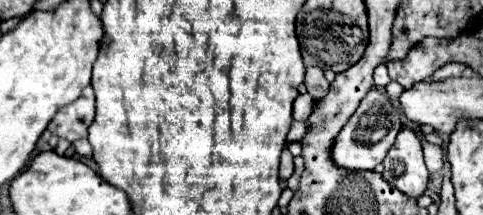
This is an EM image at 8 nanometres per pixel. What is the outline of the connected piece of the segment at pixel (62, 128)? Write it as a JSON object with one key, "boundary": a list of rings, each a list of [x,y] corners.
{"boundary":[[[87,86],[79,96],[79,100],[61,108],[53,116],[53,120],[49,122],[49,130],[55,136],[65,138],[73,144],[75,140],[87,138],[87,128],[91,126],[93,118],[95,118],[95,94],[93,88]]]}

